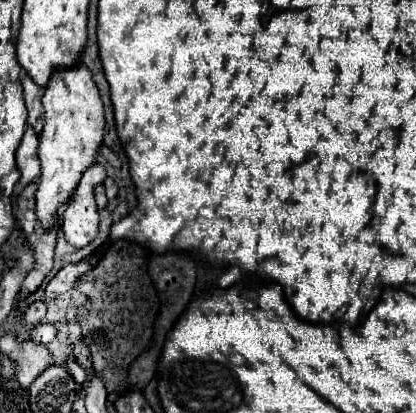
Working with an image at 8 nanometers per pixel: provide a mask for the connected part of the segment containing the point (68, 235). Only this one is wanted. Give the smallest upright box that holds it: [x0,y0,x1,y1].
[63,164,107,248]

